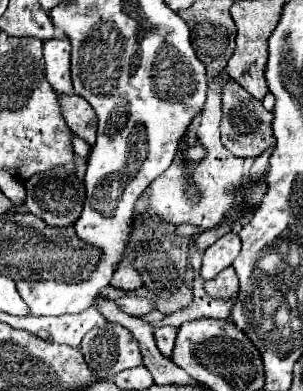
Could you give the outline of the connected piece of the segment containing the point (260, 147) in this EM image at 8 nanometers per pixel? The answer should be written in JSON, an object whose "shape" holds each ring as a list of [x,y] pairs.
{"shape":[[[228,81],[224,87],[224,101],[222,101],[222,143],[226,149],[230,149],[234,155],[244,159],[256,159],[268,149],[274,149],[276,141],[272,135],[272,113],[262,107],[258,99],[254,99],[244,87],[240,87],[236,81]]]}

